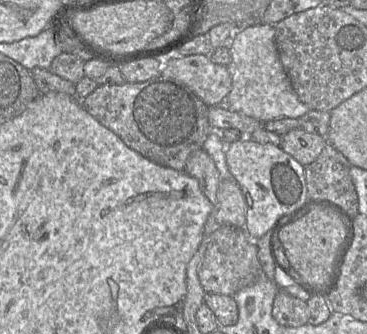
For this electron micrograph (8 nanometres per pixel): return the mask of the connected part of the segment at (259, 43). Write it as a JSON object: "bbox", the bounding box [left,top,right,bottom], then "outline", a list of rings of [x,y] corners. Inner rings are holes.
{"bbox":[219,25,311,123],"outline":[[[274,25],[249,26],[236,34],[229,48],[231,60],[227,65],[232,86],[219,104],[230,111],[245,114],[264,123],[275,119],[299,118],[311,110],[306,103],[299,100],[283,68],[275,44]]]}

